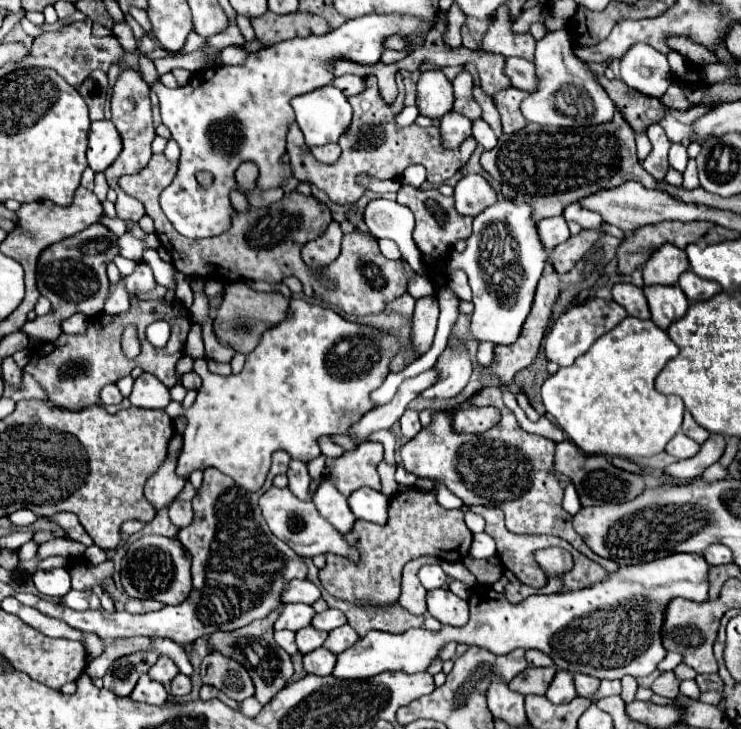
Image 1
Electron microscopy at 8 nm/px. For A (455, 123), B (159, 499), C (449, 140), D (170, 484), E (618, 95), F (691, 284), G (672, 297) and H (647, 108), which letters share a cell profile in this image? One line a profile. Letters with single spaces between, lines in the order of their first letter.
A C
B D
E H
F
G

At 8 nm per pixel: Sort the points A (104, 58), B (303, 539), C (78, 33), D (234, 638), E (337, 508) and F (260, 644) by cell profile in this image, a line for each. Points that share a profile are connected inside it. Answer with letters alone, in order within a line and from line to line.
A C
B
D F
E

